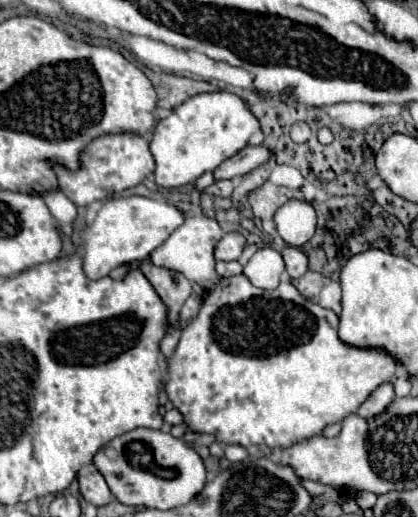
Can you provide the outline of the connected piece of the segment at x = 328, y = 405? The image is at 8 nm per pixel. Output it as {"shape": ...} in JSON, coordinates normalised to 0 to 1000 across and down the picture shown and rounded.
{"shape":[[[572,530],[572,534],[553,534],[553,538],[529,538],[529,545],[505,565],[490,569],[486,592],[481,592],[481,603],[471,607],[471,615],[438,638],[428,669],[423,669],[423,677],[409,689],[404,708],[400,708],[400,762],[414,774],[414,781],[433,793],[433,801],[443,805],[443,816],[467,836],[514,839],[519,855],[529,855],[529,859],[577,859],[577,863],[615,859],[615,863],[663,867],[663,863],[687,863],[687,859],[706,859],[715,851],[734,851],[744,843],[758,843],[758,839],[768,839],[768,832],[778,824],[816,816],[825,805],[854,797],[854,789],[878,774],[878,766],[902,747],[940,735],[950,712],[955,712],[955,700],[926,677],[849,673],[849,669],[816,662],[806,650],[806,638],[763,603],[763,592],[739,584],[734,576],[725,576],[715,569],[715,561],[691,542],[677,542],[658,561],[629,561],[629,557],[605,553],[581,530]]]}

